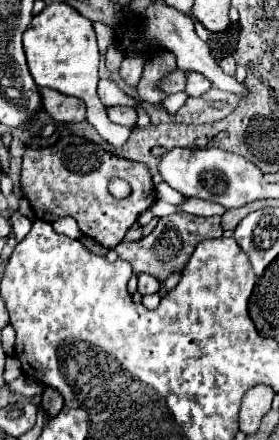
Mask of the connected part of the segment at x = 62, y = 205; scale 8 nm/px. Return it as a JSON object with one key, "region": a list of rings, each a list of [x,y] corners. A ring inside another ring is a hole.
{"region":[[[65,136],[61,138],[61,142],[57,142],[51,148],[39,148],[39,150],[27,150],[23,156],[23,170],[21,170],[21,192],[23,196],[29,200],[33,214],[37,220],[45,220],[45,222],[55,222],[59,218],[71,216],[77,220],[79,230],[97,240],[101,246],[105,248],[115,248],[123,236],[127,234],[127,230],[135,224],[137,216],[141,212],[145,212],[153,202],[155,202],[155,190],[153,190],[153,182],[151,182],[151,174],[149,170],[145,170],[145,164],[131,164],[129,160],[121,160],[117,156],[111,156],[109,152],[101,150],[101,146],[87,142],[83,138],[77,136]],[[111,178],[123,178],[131,184],[131,194],[129,198],[117,200],[109,194],[107,190],[107,182]]]}

